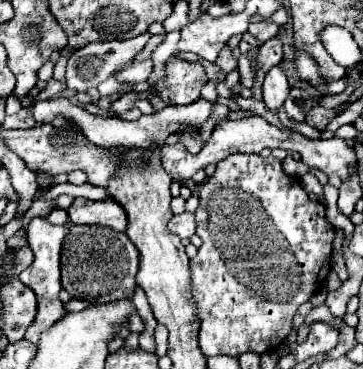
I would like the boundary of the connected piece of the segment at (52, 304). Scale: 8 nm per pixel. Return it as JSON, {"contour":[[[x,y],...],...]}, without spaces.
{"contour":[[[35,216],[31,218],[29,226],[27,226],[27,238],[29,238],[29,246],[33,250],[33,262],[31,266],[27,266],[21,274],[19,274],[19,280],[29,286],[35,294],[37,294],[37,304],[39,304],[39,310],[37,310],[37,316],[33,320],[33,324],[29,326],[25,338],[33,344],[39,342],[39,334],[47,328],[51,328],[63,314],[65,314],[65,308],[63,308],[63,302],[59,300],[59,292],[61,292],[61,272],[59,272],[59,256],[61,256],[61,242],[65,238],[65,234],[69,232],[69,226],[71,222],[65,222],[61,226],[55,226],[47,220],[47,216]]]}

